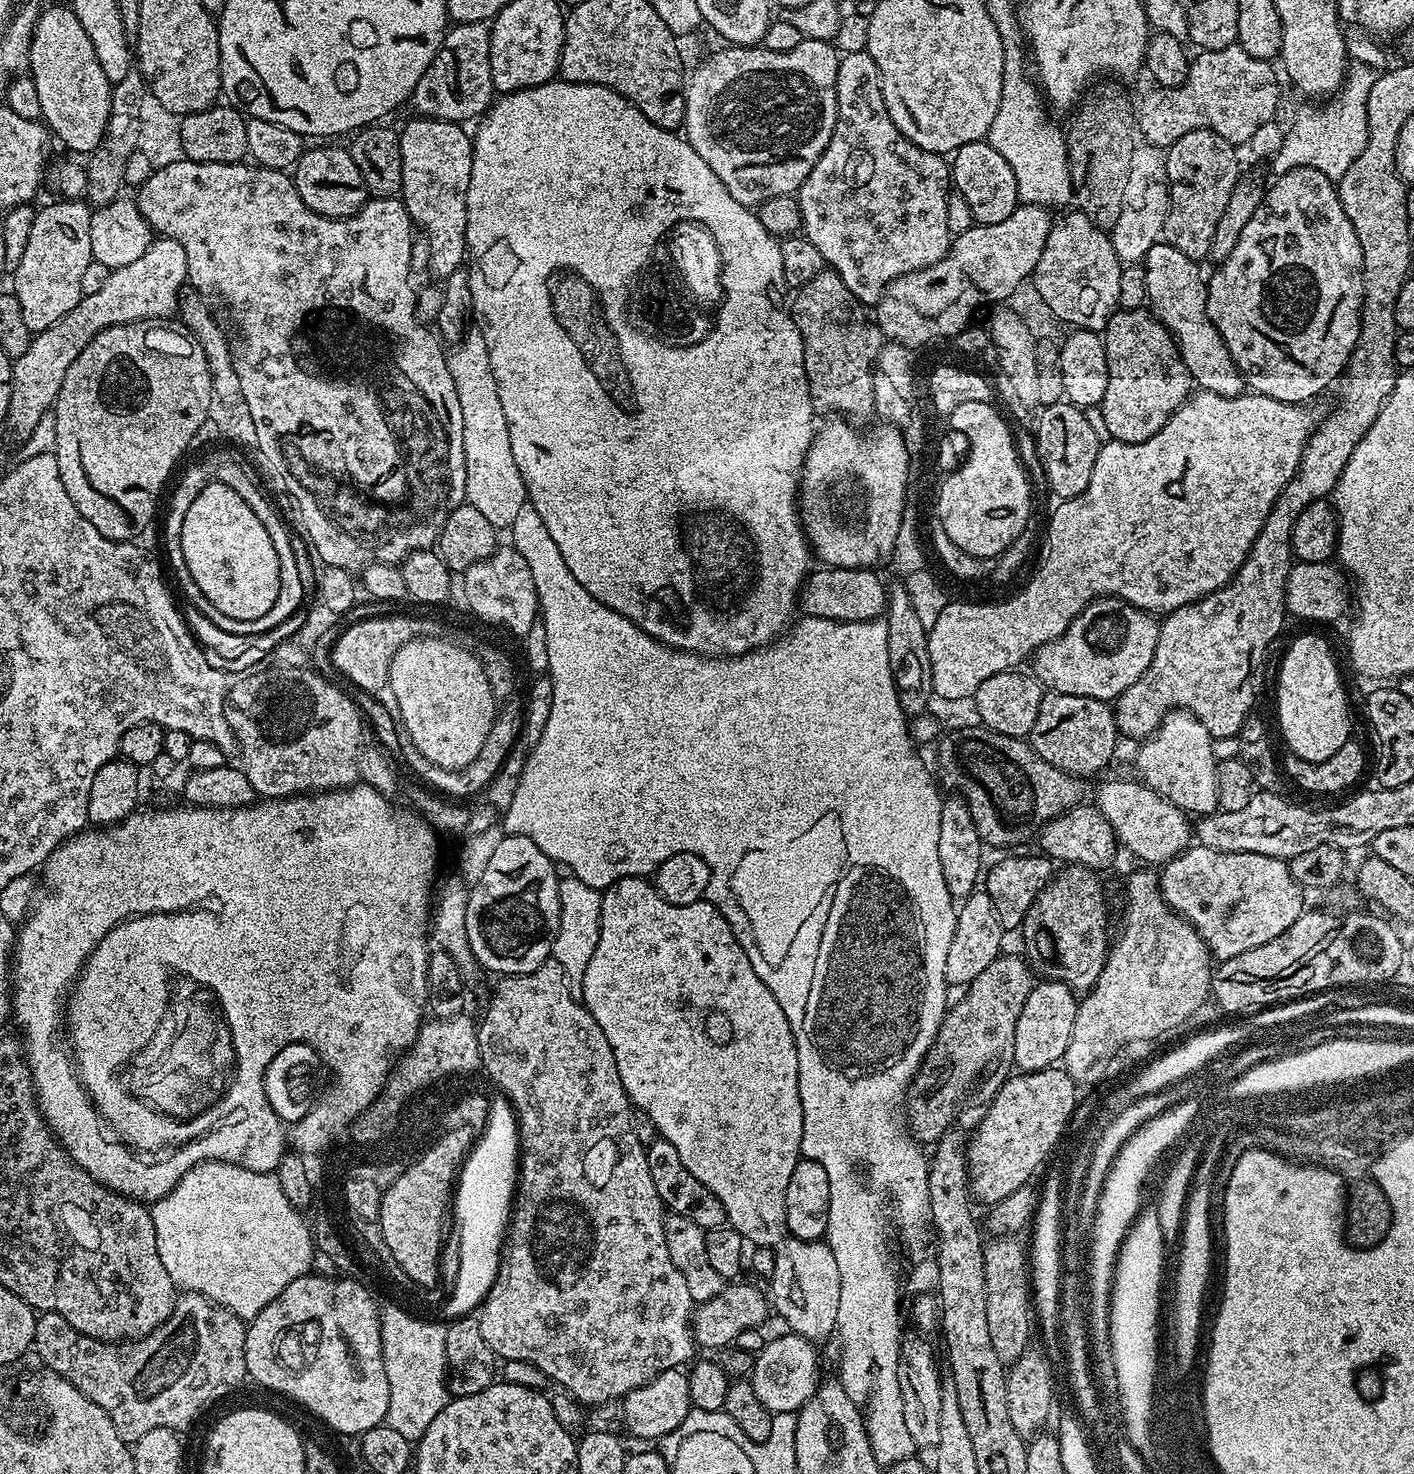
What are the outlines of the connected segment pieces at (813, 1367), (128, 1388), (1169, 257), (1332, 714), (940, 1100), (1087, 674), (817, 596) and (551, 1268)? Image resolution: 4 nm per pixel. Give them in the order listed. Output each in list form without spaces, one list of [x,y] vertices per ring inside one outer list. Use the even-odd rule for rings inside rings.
[[[785,1331],[784,1336],[776,1336],[767,1341],[759,1352],[755,1353],[750,1382],[758,1402],[770,1413],[799,1413],[801,1406],[816,1393],[821,1383],[820,1360],[816,1357],[817,1345],[794,1332]]]
[[[181,1291],[176,1297],[174,1310],[155,1330],[137,1340],[121,1340],[109,1342],[94,1338],[74,1330],[62,1314],[42,1312],[37,1315],[34,1330],[34,1352],[48,1363],[47,1367],[66,1378],[90,1402],[98,1402],[106,1414],[110,1414],[110,1422],[118,1430],[122,1439],[135,1442],[146,1434],[146,1430],[155,1428],[171,1428],[181,1430],[207,1404],[215,1402],[219,1396],[227,1394],[231,1388],[239,1386],[248,1376],[248,1367],[244,1351],[246,1350],[245,1321],[239,1320],[230,1309],[223,1308],[213,1300],[207,1300],[197,1292]]]
[[[1163,242],[1155,244],[1145,254],[1142,263],[1146,270],[1148,304],[1176,340],[1182,362],[1186,362],[1186,370],[1190,370],[1192,375],[1193,385],[1226,398],[1245,395],[1244,375],[1236,368],[1234,358],[1230,358],[1230,350],[1226,350],[1226,342],[1216,324],[1208,317],[1208,281],[1201,265],[1188,258],[1182,250]]]
[[[1308,632],[1285,650],[1280,660],[1280,677],[1276,680],[1276,716],[1288,743],[1287,751],[1306,762],[1330,758],[1353,735],[1348,692],[1336,656],[1322,637]]]
[[[1001,954],[978,978],[963,989],[964,997],[953,1003],[944,1013],[944,1021],[936,1035],[936,1042],[926,1057],[927,1066],[916,1073],[906,1092],[906,1127],[913,1140],[924,1146],[935,1145],[953,1127],[960,1107],[969,1100],[972,1104],[987,1105],[998,1094],[998,1090],[1013,1075],[1016,1059],[1014,1058],[1014,1034],[1018,1014],[1030,994],[1034,983],[1033,969],[1023,955],[1008,956]]]
[[[1100,596],[1096,600],[1091,600],[1084,609],[1078,614],[1078,618],[1074,620],[1063,633],[1054,642],[1050,642],[1046,646],[1042,646],[1037,650],[1036,655],[1031,657],[1030,667],[1031,675],[1035,676],[1045,689],[1053,692],[1061,692],[1062,694],[1078,694],[1082,698],[1098,698],[1109,702],[1115,701],[1116,697],[1122,695],[1127,688],[1134,686],[1134,682],[1138,682],[1138,678],[1142,678],[1142,674],[1146,674],[1146,670],[1150,666],[1150,662],[1154,658],[1154,650],[1160,641],[1160,625],[1161,621],[1157,619],[1151,612],[1144,612],[1138,606],[1134,606],[1125,600],[1119,600],[1117,596]]]
[[[831,566],[818,568],[809,575],[804,582],[804,587],[800,589],[798,606],[804,616],[858,622],[875,620],[885,615],[888,607],[886,584],[875,571],[870,568],[833,568]]]
[[[555,958],[542,962],[542,966],[530,974],[506,976],[499,983],[484,1017],[479,1017],[476,1033],[483,1071],[488,1071],[489,1078],[508,1097],[518,1121],[518,1183],[500,1257],[500,1269],[476,1316],[478,1330],[482,1330],[482,1338],[486,1346],[490,1346],[493,1356],[501,1361],[521,1360],[524,1364],[533,1364],[542,1375],[560,1384],[556,1386],[579,1400],[581,1405],[619,1401],[638,1390],[638,1386],[646,1386],[646,1382],[658,1374],[671,1368],[683,1369],[697,1355],[698,1345],[692,1336],[694,1305],[690,1289],[686,1286],[686,1278],[682,1278],[682,1270],[678,1270],[670,1258],[664,1233],[666,1209],[658,1190],[654,1190],[654,1178],[650,1178],[646,1146],[638,1142],[638,1134],[634,1134],[634,1105],[622,1086],[622,1078],[618,1078],[618,1062],[614,1062],[614,1050],[610,1050],[610,1042],[606,1042],[602,1026],[594,1022],[588,1009],[578,999],[566,970],[562,970],[562,962]]]

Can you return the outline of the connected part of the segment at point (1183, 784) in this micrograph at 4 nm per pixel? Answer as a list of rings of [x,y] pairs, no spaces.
[[[1173,710],[1165,716],[1151,738],[1145,739],[1136,752],[1139,779],[1150,790],[1159,792],[1165,800],[1199,818],[1220,808],[1218,800],[1217,761],[1212,749],[1212,737],[1198,717],[1187,710]]]

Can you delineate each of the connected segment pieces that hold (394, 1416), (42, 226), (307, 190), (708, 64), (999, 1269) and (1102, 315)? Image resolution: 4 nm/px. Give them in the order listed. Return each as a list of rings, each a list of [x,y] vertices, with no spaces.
[[[400,1311],[385,1313],[382,1334],[382,1362],[386,1366],[386,1382],[390,1384],[390,1406],[386,1406],[384,1424],[398,1430],[402,1438],[419,1441],[421,1434],[434,1422],[438,1410],[448,1405],[448,1363],[446,1362],[446,1327],[443,1323],[421,1324]]]
[[[60,198],[55,202],[57,204],[48,204],[37,211],[34,227],[30,229],[30,238],[26,242],[26,251],[22,254],[22,262],[18,262],[14,270],[13,276],[16,277],[11,285],[18,298],[18,306],[22,306],[22,318],[34,334],[54,326],[62,314],[70,314],[70,310],[78,306],[82,274],[93,261],[90,250],[93,209],[83,199]]]
[[[309,147],[294,165],[294,183],[302,202],[306,202],[314,214],[335,220],[354,215],[370,199],[368,188],[362,182],[362,174],[358,174],[358,166],[354,166],[354,158],[347,147]]]
[[[801,39],[794,50],[785,52],[775,52],[763,46],[753,46],[750,48],[741,48],[739,46],[724,46],[721,52],[716,52],[713,56],[708,56],[696,69],[691,69],[690,75],[686,80],[684,90],[684,122],[682,125],[683,135],[688,144],[698,150],[698,155],[718,178],[722,178],[722,186],[730,190],[730,195],[742,202],[747,208],[755,209],[766,198],[778,198],[779,196],[790,196],[799,193],[800,187],[806,182],[810,170],[814,170],[814,162],[822,158],[822,150],[830,142],[830,134],[834,134],[836,125],[836,79],[838,78],[838,66],[840,65],[840,56],[837,49],[826,40]]]
[[[1015,1235],[997,1236],[984,1246],[984,1277],[986,1278],[986,1326],[990,1330],[990,1342],[998,1358],[1005,1366],[1011,1366],[1030,1346],[1028,1338],[1034,1334],[1034,1309],[1032,1285],[1029,1283],[1029,1253],[1020,1245]]]
[[[1068,210],[1064,217],[1057,219],[1050,230],[1050,238],[1046,238],[1046,250],[1042,250],[1042,258],[1038,258],[1036,271],[1030,277],[1030,284],[1036,287],[1040,300],[1064,324],[1072,324],[1073,329],[1086,332],[1103,333],[1112,313],[1118,308],[1118,278],[1122,263],[1112,245],[1111,235],[1105,229],[1094,226],[1090,218],[1079,210]]]

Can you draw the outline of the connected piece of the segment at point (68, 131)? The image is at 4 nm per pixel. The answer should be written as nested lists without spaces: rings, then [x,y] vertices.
[[[49,3],[36,19],[30,42],[27,71],[32,81],[38,86],[38,103],[42,106],[42,120],[49,133],[56,136],[72,152],[91,154],[104,143],[104,133],[108,131],[108,120],[112,116],[113,81],[106,78],[106,70],[98,63],[98,54],[94,54],[94,46],[86,30],[82,30],[82,22],[72,13],[67,3]]]

